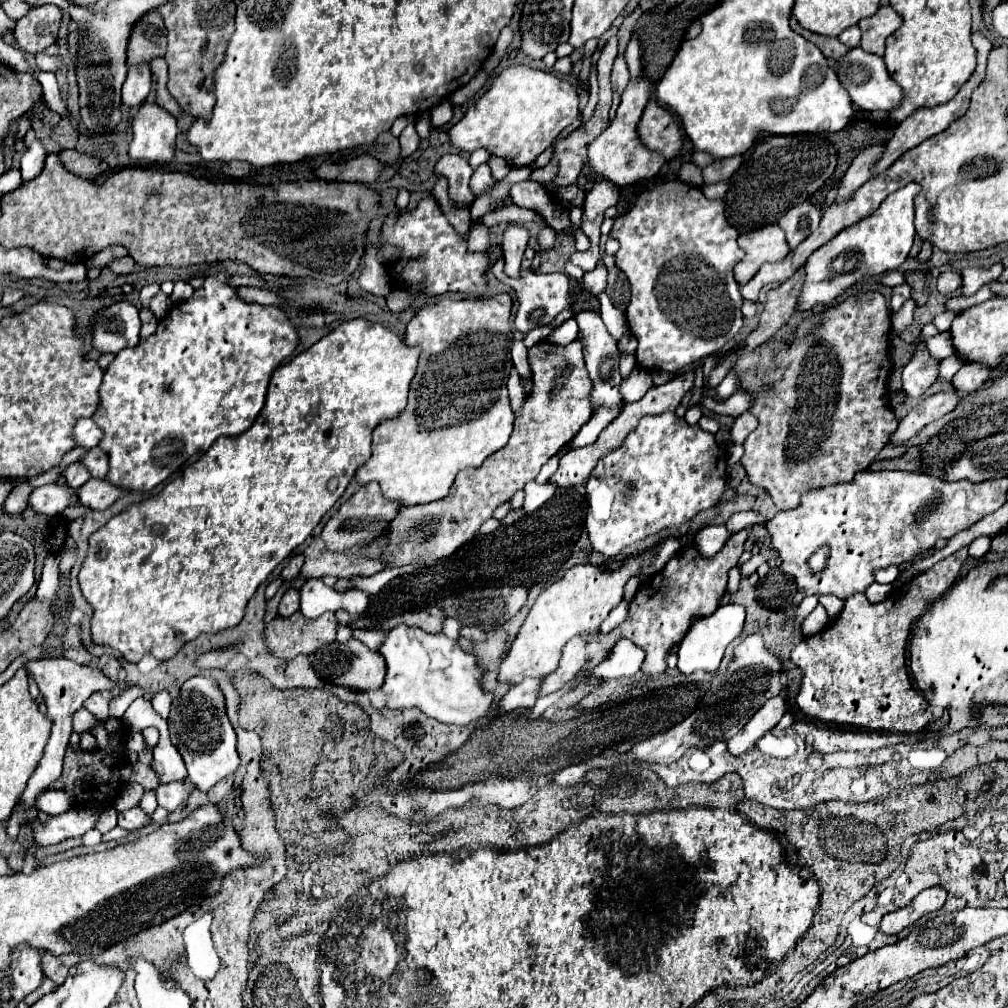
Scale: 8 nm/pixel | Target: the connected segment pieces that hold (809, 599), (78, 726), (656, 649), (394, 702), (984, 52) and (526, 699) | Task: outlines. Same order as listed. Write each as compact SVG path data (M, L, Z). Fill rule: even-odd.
M807 595L807 597L801 601L801 605L799 605L799 609L797 609L797 627L801 627L803 619L815 609L817 601L819 601L819 595Z
M81 707L79 711L75 711L73 713L73 729L77 731L77 733L83 733L83 731L91 731L93 729L93 725L95 725L95 717L85 709L85 707Z
M739 531L733 533L731 539L727 541L727 545L713 557L713 559L705 559L695 547L685 547L683 553L677 553L667 565L663 573L651 575L631 601L629 607L629 615L625 619L625 623L621 623L615 631L611 631L609 635L597 635L591 641L591 663L587 663L587 667L583 671L593 669L595 665L601 663L603 659L603 651L607 651L607 647L613 647L615 641L619 637L627 637L633 639L635 645L639 645L641 649L647 651L645 663L643 663L643 671L657 675L663 673L667 669L665 663L665 655L669 653L669 649L677 643L681 643L683 635L687 633L687 629L691 627L691 619L697 617L707 617L711 615L717 607L719 607L719 599L727 587L727 573L731 567L737 565L741 553L743 553L743 543L747 539L747 531Z
M397 625L387 633L385 641L379 647L379 653L383 655L387 663L387 675L385 675L385 683L381 691L387 695L389 709L419 707L423 713L431 715L433 719L439 719L441 723L455 723L455 725L477 723L491 713L495 695L491 691L485 691L481 685L483 671L479 667L479 659L477 655L463 651L457 645L457 639L449 639L443 633L427 633L419 627Z
M977 31L977 33L973 33L971 35L971 39L973 39L973 47L975 47L975 51L977 51L977 67L975 67L975 71L973 71L973 75L971 75L971 79L959 89L959 93L949 101L949 103L945 103L945 105L937 105L937 107L923 107L923 109L917 109L911 117L907 117L897 129L895 129L895 135L891 137L891 141L887 143L887 147L885 147L885 153L881 155L881 159L877 161L877 165L875 165L875 169L873 169L873 173L875 175L879 175L879 173L883 173L887 167L891 167L893 165L893 161L897 159L897 157L901 157L905 151L909 151L909 149L913 149L915 145L919 145L919 143L923 143L925 139L929 139L929 137L933 137L933 135L937 135L939 131L943 131L951 121L955 121L955 119L959 119L959 117L963 117L965 115L965 111L967 111L967 107L969 107L969 101L971 101L971 93L973 93L973 89L979 85L979 81L983 79L983 75L985 75L985 65L987 65L987 55L989 55L989 51L993 49L993 43L991 43L991 39L989 37L985 37L983 35L983 31Z
M533 677L533 679L525 679L519 685L513 685L511 691L501 699L501 707L505 707L505 711L513 711L513 709L525 709L525 707L533 707L537 701L537 693L541 689L543 679Z

